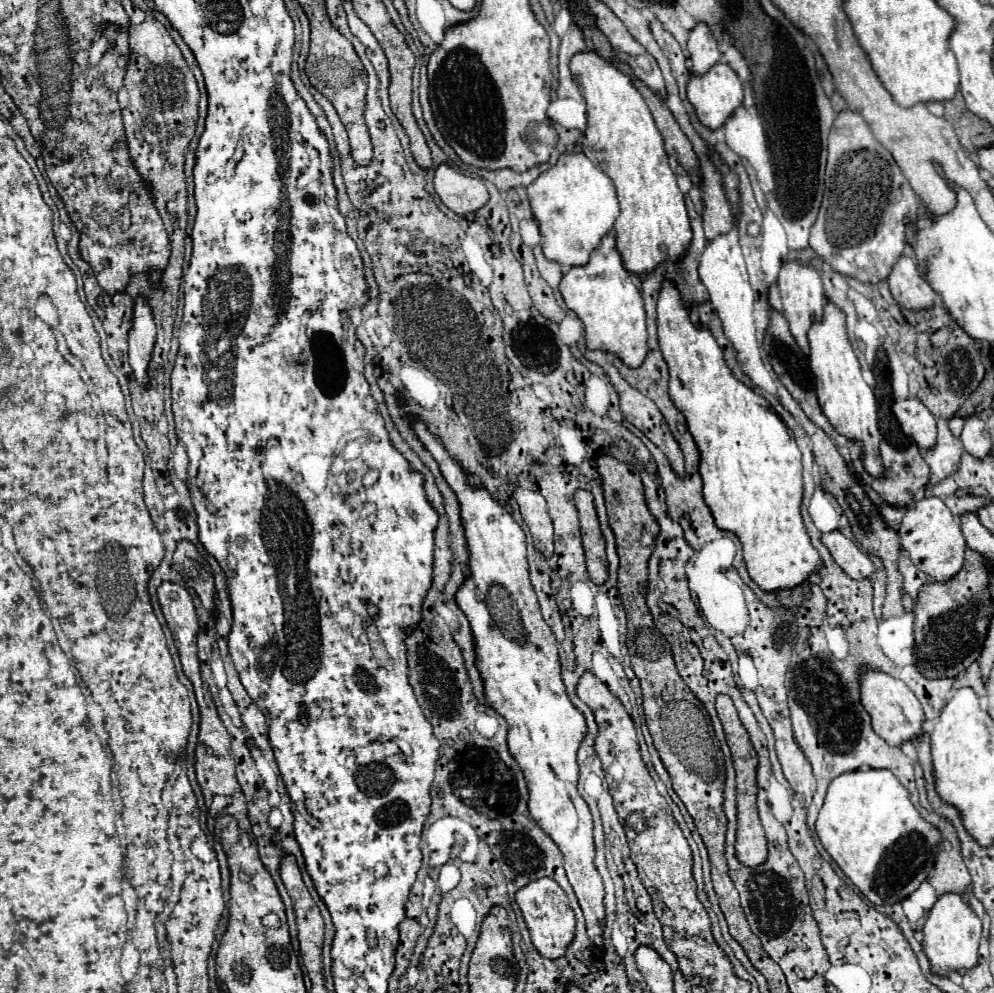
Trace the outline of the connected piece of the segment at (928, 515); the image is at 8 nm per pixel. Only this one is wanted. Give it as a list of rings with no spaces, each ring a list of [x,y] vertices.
[[[928,496],[924,500],[916,500],[912,506],[908,506],[906,516],[902,518],[898,536],[900,536],[902,548],[910,554],[910,560],[922,572],[926,572],[932,580],[946,582],[962,568],[966,542],[960,532],[960,522],[958,522],[958,518],[952,516],[952,512],[946,508],[946,504],[940,498]]]

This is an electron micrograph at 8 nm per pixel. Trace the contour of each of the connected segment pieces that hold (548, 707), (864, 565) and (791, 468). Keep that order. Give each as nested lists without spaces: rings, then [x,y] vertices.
[[[410,418],[410,428],[416,432],[418,440],[424,448],[432,454],[438,462],[438,468],[454,490],[458,504],[460,504],[460,518],[464,520],[464,536],[468,540],[470,550],[470,572],[468,580],[456,592],[456,604],[466,614],[472,638],[476,644],[476,668],[484,682],[484,696],[486,702],[504,716],[508,724],[508,748],[518,766],[524,772],[528,782],[528,810],[536,824],[554,840],[566,860],[566,876],[576,892],[580,908],[586,918],[588,936],[602,946],[602,928],[604,928],[604,886],[602,878],[594,868],[594,840],[592,840],[592,816],[588,804],[576,790],[578,782],[578,764],[576,764],[576,750],[586,734],[586,720],[584,716],[572,706],[566,696],[564,682],[560,678],[560,662],[558,662],[558,646],[552,630],[544,622],[540,614],[540,606],[536,600],[536,592],[528,578],[528,562],[526,562],[526,538],[520,524],[512,518],[512,514],[500,504],[484,486],[472,486],[468,482],[468,472],[464,466],[446,452],[444,444],[428,430],[428,424],[420,418]]]
[[[838,530],[822,534],[822,544],[830,550],[836,564],[854,580],[864,580],[876,570],[868,554],[860,552],[858,546]]]
[[[670,282],[662,284],[658,298],[658,342],[670,372],[670,400],[684,414],[700,452],[698,470],[704,482],[702,494],[716,526],[738,536],[746,570],[760,590],[778,592],[808,582],[812,574],[820,572],[820,556],[810,544],[800,516],[802,456],[792,430],[774,410],[770,410],[770,404],[762,396],[732,376],[714,336],[708,330],[694,328],[690,312],[684,308],[678,290]]]

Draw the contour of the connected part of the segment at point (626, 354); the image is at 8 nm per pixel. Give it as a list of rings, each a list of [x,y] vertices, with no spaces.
[[[612,234],[602,236],[602,242],[594,252],[590,254],[590,262],[586,266],[574,266],[568,270],[566,276],[562,276],[560,282],[560,292],[566,302],[566,306],[582,320],[584,330],[586,330],[586,348],[588,350],[602,350],[618,356],[628,368],[638,368],[644,362],[646,356],[646,312],[644,312],[644,302],[642,296],[636,288],[634,278],[624,270],[622,258],[616,250],[616,242]]]

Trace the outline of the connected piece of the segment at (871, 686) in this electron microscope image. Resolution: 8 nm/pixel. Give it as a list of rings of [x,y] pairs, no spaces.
[[[862,666],[860,668],[860,702],[864,704],[864,710],[872,718],[874,732],[880,738],[884,738],[890,746],[900,746],[902,742],[916,738],[918,732],[922,730],[924,712],[918,698],[908,690],[908,686],[902,680],[890,674]]]

